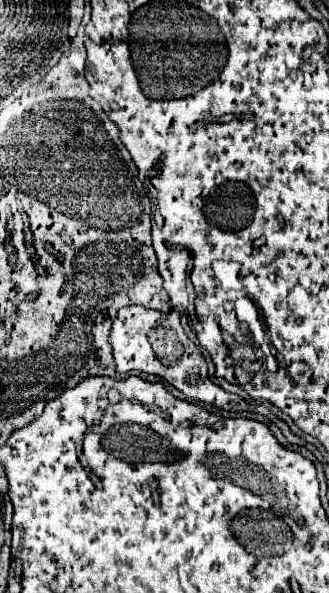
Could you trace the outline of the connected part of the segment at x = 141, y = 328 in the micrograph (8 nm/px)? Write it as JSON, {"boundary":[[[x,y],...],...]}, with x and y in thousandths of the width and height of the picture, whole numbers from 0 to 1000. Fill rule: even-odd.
{"boundary":[[[389,514],[359,524],[334,555],[334,582],[353,609],[353,626],[432,626],[474,632],[553,659],[571,673],[596,673],[614,680],[638,680],[663,690],[711,693],[729,676],[723,666],[687,663],[675,653],[638,642],[626,626],[626,609],[614,602],[608,585],[596,585],[559,562],[547,548],[547,531],[535,524],[486,528],[474,521],[450,521],[432,514]]]}

